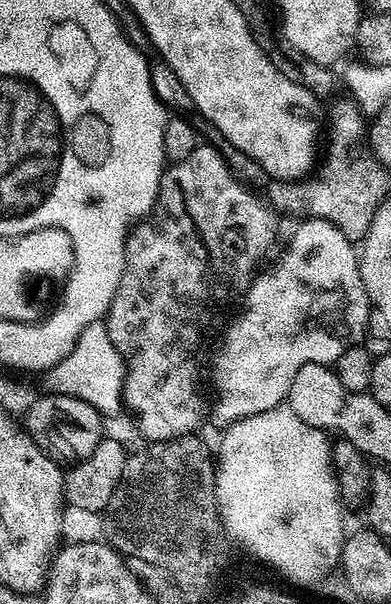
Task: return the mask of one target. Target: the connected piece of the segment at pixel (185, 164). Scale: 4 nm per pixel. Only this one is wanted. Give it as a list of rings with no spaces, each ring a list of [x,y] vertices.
[[[201,144],[196,147],[186,160],[171,163],[165,169],[164,175],[160,177],[160,187],[156,202],[152,205],[151,212],[139,219],[128,231],[128,243],[124,249],[124,271],[122,280],[118,284],[118,292],[110,304],[106,315],[106,325],[110,340],[113,341],[114,348],[124,358],[124,386],[123,405],[126,410],[136,417],[136,426],[140,429],[140,434],[148,442],[165,442],[171,438],[187,438],[195,435],[196,430],[206,422],[206,406],[204,410],[204,398],[200,395],[200,366],[196,363],[196,353],[200,350],[200,337],[204,334],[204,329],[208,326],[208,317],[212,314],[212,309],[219,302],[228,302],[235,294],[247,295],[248,287],[251,286],[254,275],[257,273],[260,261],[264,258],[264,253],[276,242],[276,221],[278,215],[263,197],[255,198],[253,191],[245,186],[232,169],[226,164],[223,156],[216,151],[215,145]]]

